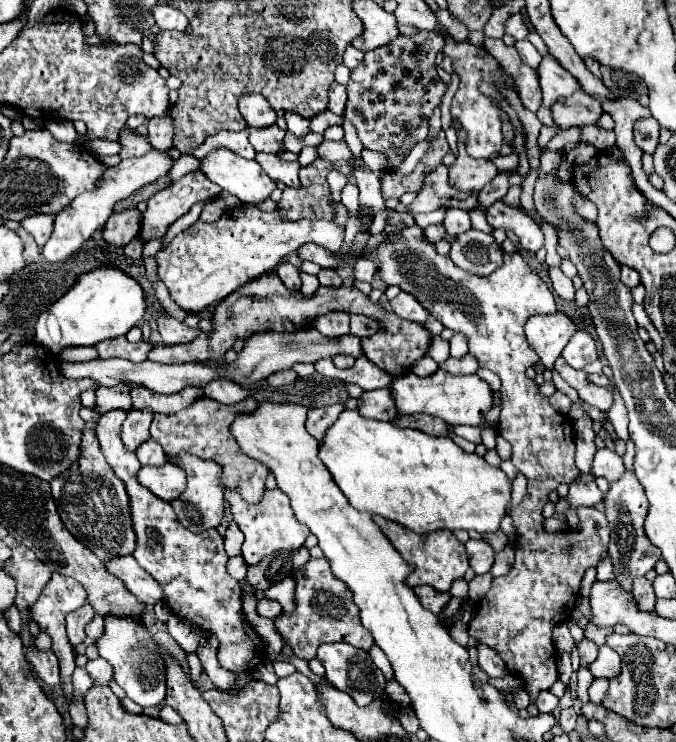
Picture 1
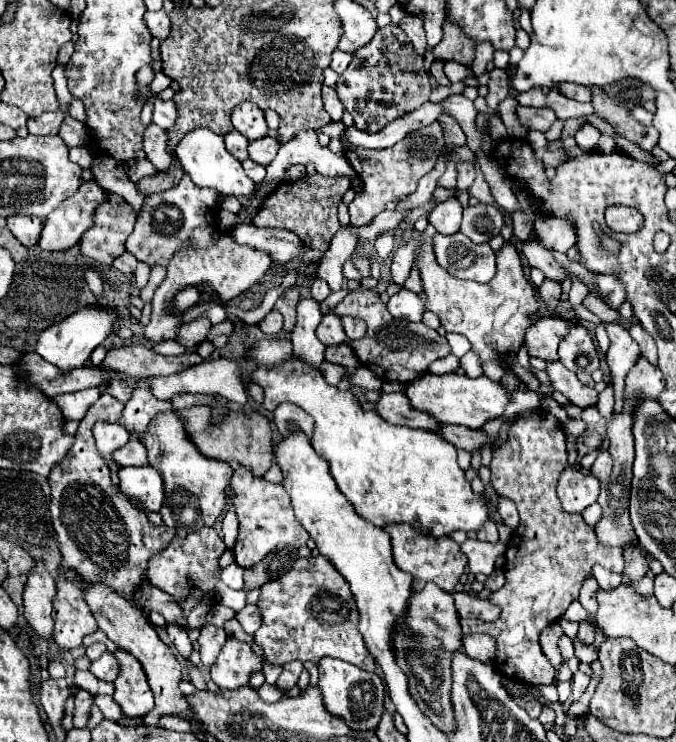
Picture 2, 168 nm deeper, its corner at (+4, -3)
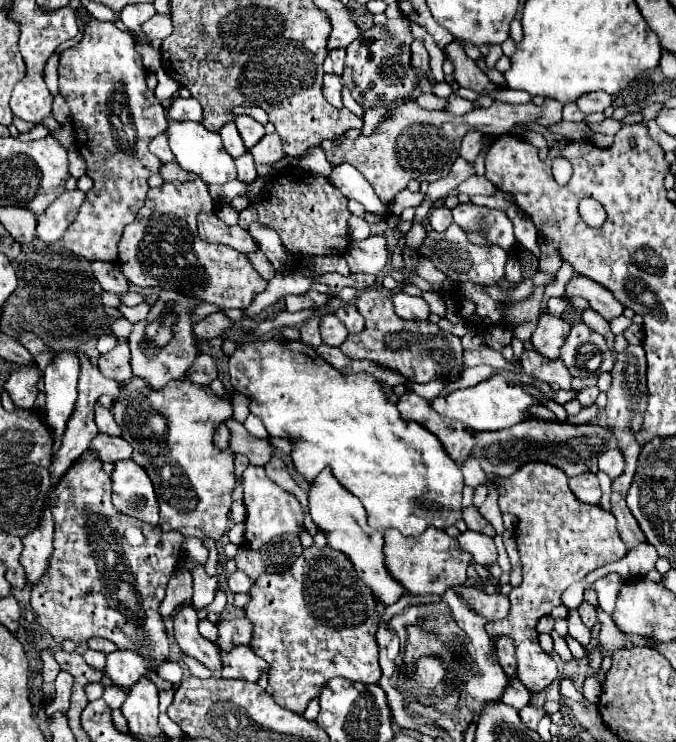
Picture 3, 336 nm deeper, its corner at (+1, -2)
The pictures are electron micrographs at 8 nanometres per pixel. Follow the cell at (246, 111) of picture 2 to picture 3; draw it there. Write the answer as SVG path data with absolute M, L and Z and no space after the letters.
M240 114L234 120L234 124L236 124L236 128L238 128L238 132L240 132L246 148L252 148L266 134L264 126L260 122L256 122L252 116L246 116L246 114Z

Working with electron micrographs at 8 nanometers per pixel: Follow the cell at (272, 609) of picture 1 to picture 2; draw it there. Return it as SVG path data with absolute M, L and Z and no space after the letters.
M247 605L241 611L237 611L235 619L241 623L243 631L249 635L253 635L257 631L257 627L261 625L261 615L259 615L259 609L255 605Z

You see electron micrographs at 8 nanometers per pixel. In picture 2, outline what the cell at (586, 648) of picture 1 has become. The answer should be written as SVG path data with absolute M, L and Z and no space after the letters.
M587 619L579 621L579 633L577 633L577 637L579 637L583 643L587 643L587 645L593 643L593 639L595 639L595 629L591 627L591 623L589 623Z

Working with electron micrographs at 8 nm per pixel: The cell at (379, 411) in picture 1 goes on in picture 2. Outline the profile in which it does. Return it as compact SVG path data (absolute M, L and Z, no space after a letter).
M383 393L377 403L377 413L393 425L437 431L437 419L433 419L429 413L415 411L405 393Z

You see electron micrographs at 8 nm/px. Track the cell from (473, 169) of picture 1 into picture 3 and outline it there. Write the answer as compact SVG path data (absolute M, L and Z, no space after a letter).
M480 132L466 134L466 138L464 138L464 142L462 142L462 148L460 148L460 156L462 156L464 160L468 160L472 166L474 166L476 156L480 154L480 138L482 138Z

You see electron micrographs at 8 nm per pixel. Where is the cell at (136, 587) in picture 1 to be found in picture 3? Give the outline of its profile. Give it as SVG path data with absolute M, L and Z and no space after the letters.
M180 606L174 616L174 636L182 652L200 660L210 670L220 668L220 650L198 632L198 616L192 606Z

